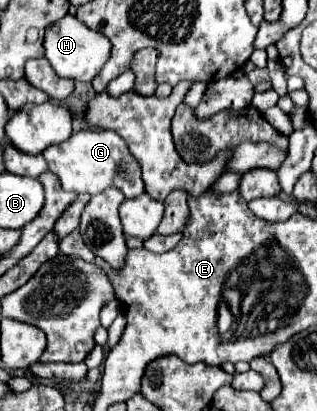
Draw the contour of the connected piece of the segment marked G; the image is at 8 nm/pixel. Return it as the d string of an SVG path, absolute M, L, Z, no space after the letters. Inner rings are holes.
M79 131L71 135L65 143L59 143L57 147L47 147L43 157L49 163L49 171L61 179L65 191L97 195L111 185L121 189L125 197L137 197L145 191L137 159L129 153L127 143L113 131ZM121 161L125 161L125 165L121 165Z

